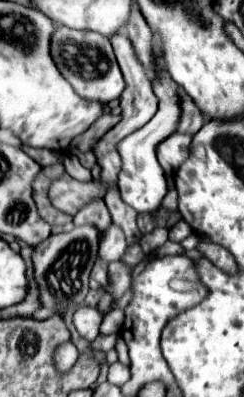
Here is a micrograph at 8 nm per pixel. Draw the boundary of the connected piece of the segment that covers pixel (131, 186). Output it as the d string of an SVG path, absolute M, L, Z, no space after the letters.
M161 73L157 79L153 79L153 91L159 99L159 111L153 115L153 119L143 125L141 129L137 129L135 133L127 135L119 145L119 153L123 159L123 167L119 173L119 181L117 187L121 191L121 199L133 207L137 213L153 213L159 209L161 199L167 193L167 185L165 185L165 177L163 177L163 169L157 161L155 155L155 147L167 139L171 133L177 131L177 123L179 123L179 97L175 95L179 87L169 79L167 73Z

